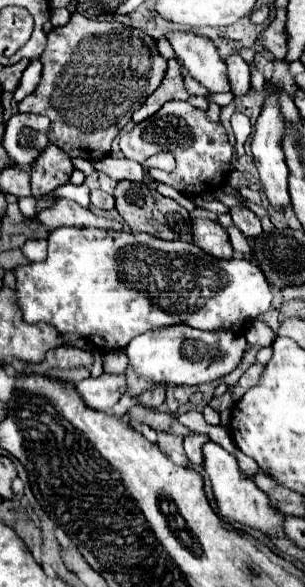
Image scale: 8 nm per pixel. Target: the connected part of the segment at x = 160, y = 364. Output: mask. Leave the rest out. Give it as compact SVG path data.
M175 324L135 336L125 348L125 354L133 372L143 380L167 386L199 386L229 374L241 362L245 348L245 336L235 336L231 332L199 332L187 324Z

